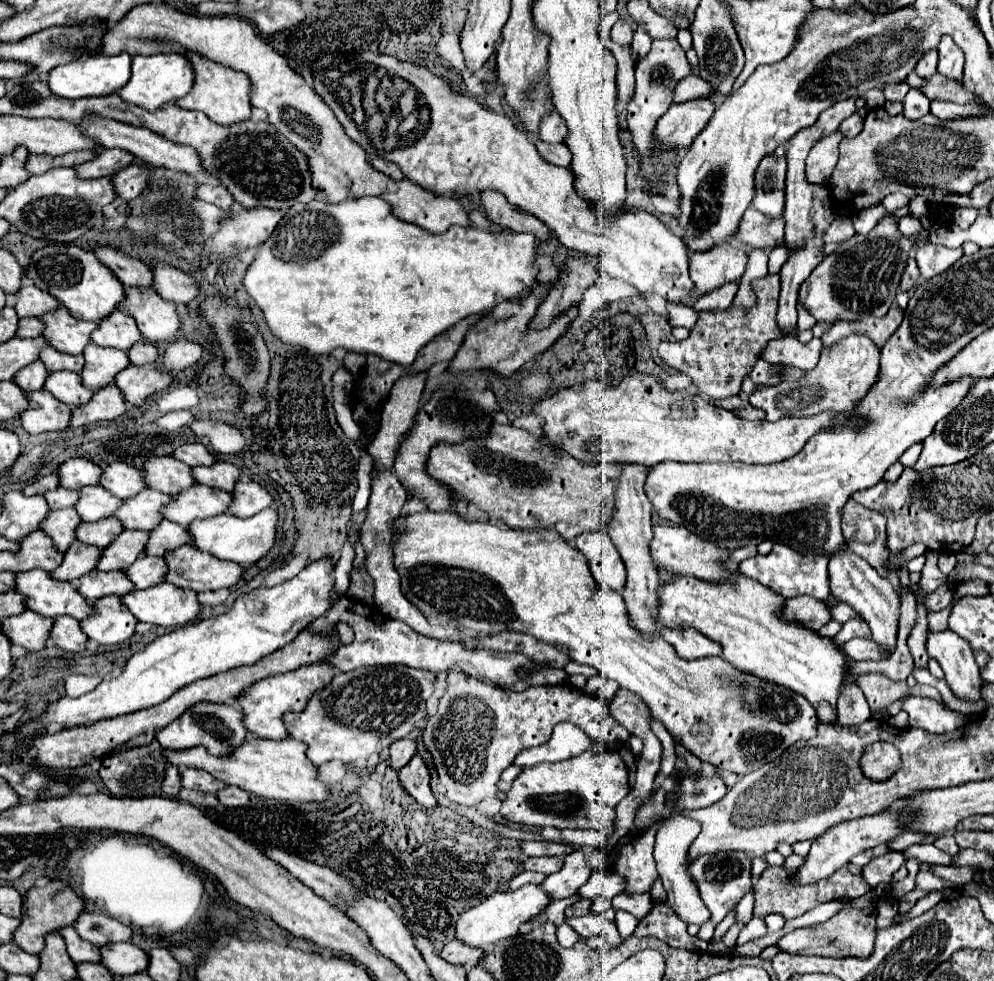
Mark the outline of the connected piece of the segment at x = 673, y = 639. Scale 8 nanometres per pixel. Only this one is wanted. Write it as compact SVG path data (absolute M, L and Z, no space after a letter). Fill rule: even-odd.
M662 628L660 634L664 636L664 640L668 640L676 652L686 658L686 660L698 660L698 658L706 658L706 656L720 656L722 648L720 644L716 644L714 640L708 640L704 634L700 634L694 628Z

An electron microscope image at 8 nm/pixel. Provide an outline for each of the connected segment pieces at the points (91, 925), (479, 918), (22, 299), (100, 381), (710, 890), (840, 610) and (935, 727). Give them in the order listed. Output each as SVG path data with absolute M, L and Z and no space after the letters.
M82 912L76 924L72 926L84 940L92 942L94 946L104 946L110 942L124 942L124 940L130 940L132 936L126 924L100 912Z
M534 884L522 886L516 892L496 892L460 916L454 938L472 948L484 948L484 950L494 948L500 940L516 936L520 924L530 920L532 916L536 916L540 912L540 908L548 906L548 904L550 904L550 898L544 894L544 890L540 886L534 886Z
M24 284L20 288L20 292L16 292L14 296L16 296L16 314L20 318L40 316L40 314L60 306L56 298L52 298L48 292L42 292L40 288L36 288L32 284Z
M94 342L84 348L84 370L80 372L82 384L90 390L102 388L114 380L114 376L130 364L124 350L100 348Z
M718 852L718 854L706 854L700 856L690 868L690 876L698 886L700 898L704 900L706 908L712 912L710 922L705 922L700 926L697 934L698 938L709 942L714 934L716 924L732 910L740 898L752 888L752 878L750 878L750 860L744 852Z
M838 602L838 604L830 606L830 614L832 614L832 618L838 620L840 624L844 624L846 620L850 620L850 616L852 616L852 618L858 616L858 614L856 614L848 604L844 604L844 602Z
M910 696L906 698L902 710L908 712L910 716L910 726L924 728L928 732L954 732L956 728L962 728L966 722L966 716L962 712L956 712L948 708L942 702L936 702L932 698L916 698Z

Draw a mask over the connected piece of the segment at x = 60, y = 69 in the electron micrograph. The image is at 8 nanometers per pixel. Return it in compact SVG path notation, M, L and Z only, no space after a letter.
M128 54L116 56L86 56L80 60L72 60L70 64L56 66L50 70L50 90L62 98L90 98L90 96L108 96L124 88L130 80L130 62Z

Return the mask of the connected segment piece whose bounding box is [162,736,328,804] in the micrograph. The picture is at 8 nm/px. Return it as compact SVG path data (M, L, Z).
M248 736L240 748L234 748L228 756L212 756L206 748L186 748L184 752L168 752L162 748L162 756L166 756L168 764L176 768L198 768L212 774L216 780L224 784L238 786L250 794L272 798L284 804L298 802L320 802L328 796L326 786L316 780L316 766L306 758L306 744L284 738L284 740L264 740L256 736Z

